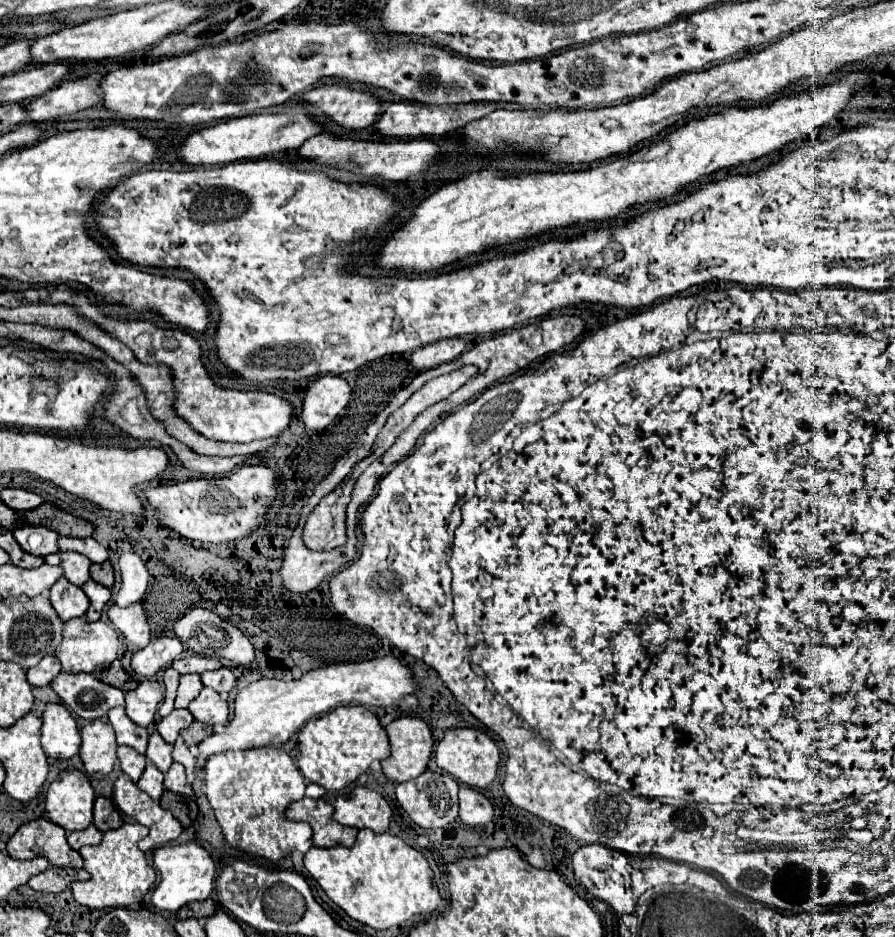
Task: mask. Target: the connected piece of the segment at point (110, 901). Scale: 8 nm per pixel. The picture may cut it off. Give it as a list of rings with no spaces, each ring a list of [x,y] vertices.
[[[122,824],[116,830],[108,830],[100,844],[80,848],[84,858],[84,870],[92,874],[88,882],[72,882],[72,892],[76,902],[92,908],[124,908],[140,904],[156,880],[154,868],[148,864],[146,854],[138,848],[138,842],[148,834],[148,828],[140,824]]]

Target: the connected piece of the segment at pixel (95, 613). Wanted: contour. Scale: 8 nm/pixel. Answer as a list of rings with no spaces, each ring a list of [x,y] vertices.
[[[88,580],[82,590],[86,592],[86,596],[90,598],[90,608],[86,612],[86,620],[88,622],[96,622],[100,618],[102,608],[106,606],[106,602],[110,600],[110,590],[104,588],[102,584],[96,584],[94,580]]]

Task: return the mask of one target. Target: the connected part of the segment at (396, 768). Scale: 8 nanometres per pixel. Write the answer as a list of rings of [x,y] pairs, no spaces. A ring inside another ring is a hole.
[[[404,716],[386,726],[392,754],[382,760],[384,776],[392,782],[408,782],[420,776],[432,756],[434,738],[428,724],[414,716]]]

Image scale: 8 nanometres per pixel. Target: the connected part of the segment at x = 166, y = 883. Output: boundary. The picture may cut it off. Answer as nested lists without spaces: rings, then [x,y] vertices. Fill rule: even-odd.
[[[166,844],[154,850],[152,854],[154,868],[160,872],[160,884],[152,892],[152,904],[158,910],[180,910],[184,904],[204,900],[210,896],[214,888],[214,874],[216,866],[210,854],[200,846],[200,844]]]

